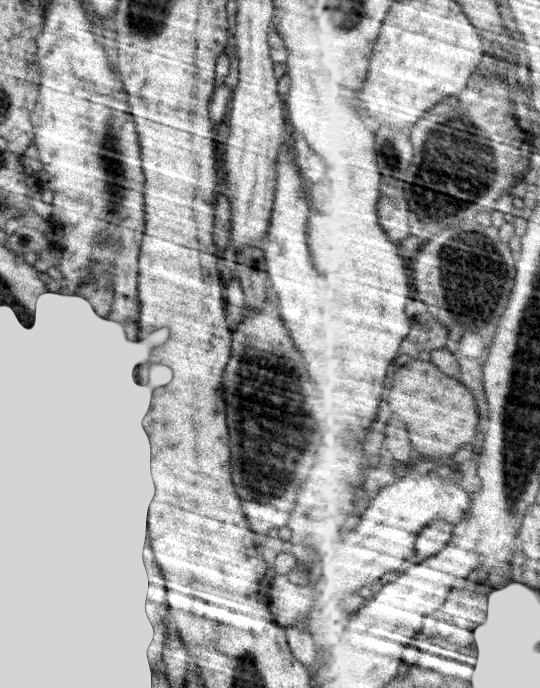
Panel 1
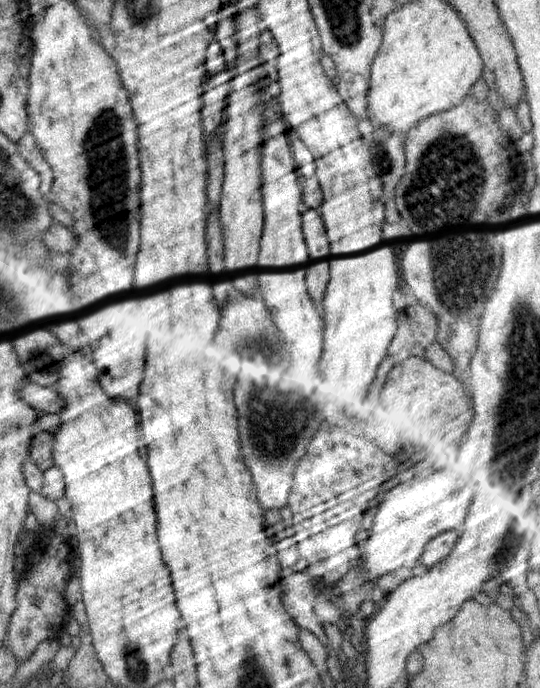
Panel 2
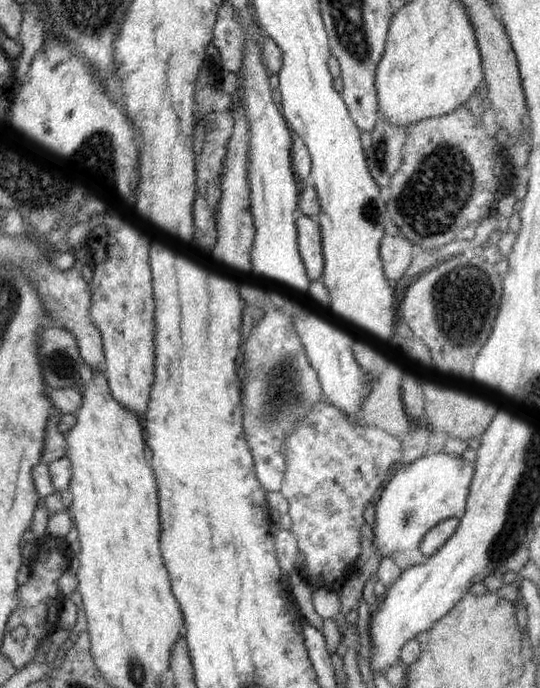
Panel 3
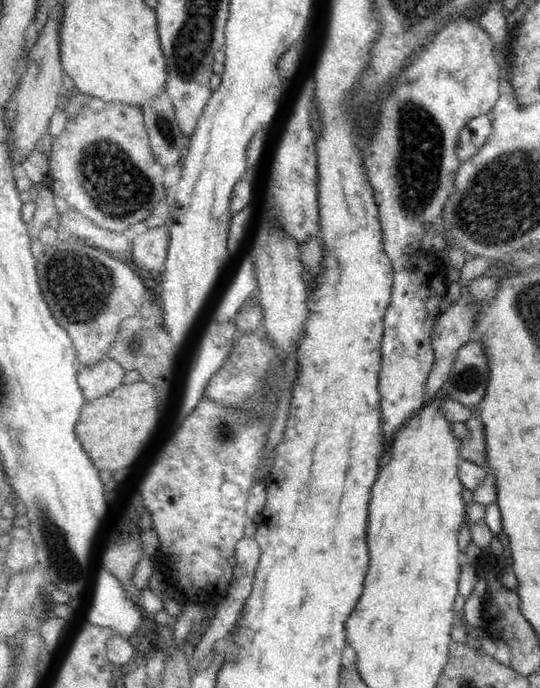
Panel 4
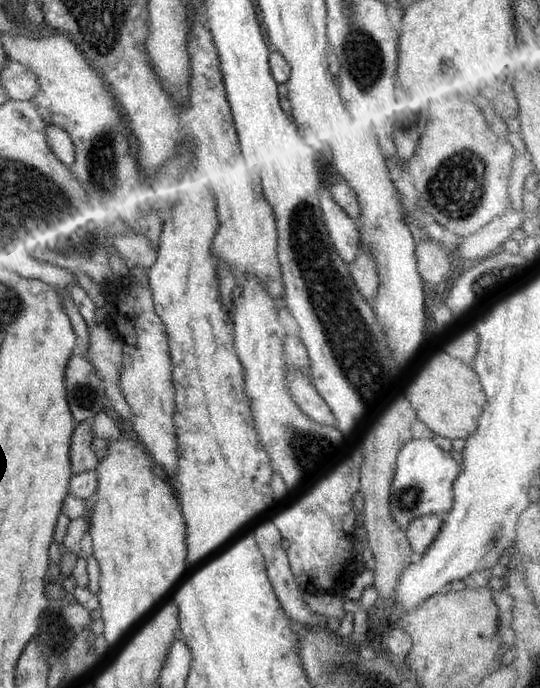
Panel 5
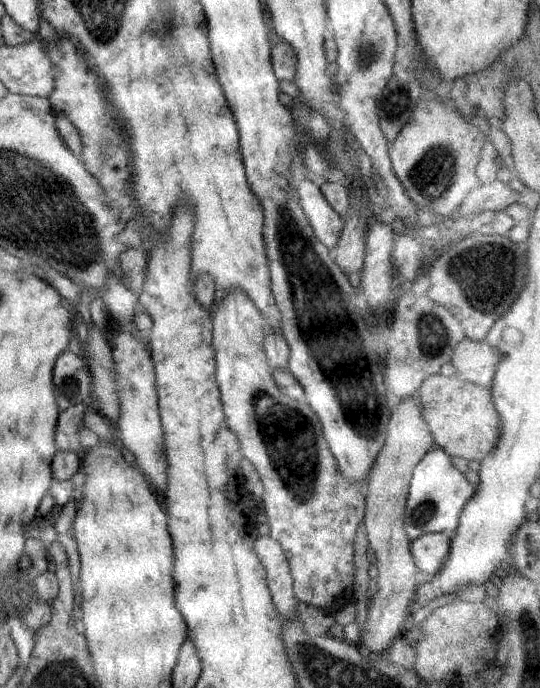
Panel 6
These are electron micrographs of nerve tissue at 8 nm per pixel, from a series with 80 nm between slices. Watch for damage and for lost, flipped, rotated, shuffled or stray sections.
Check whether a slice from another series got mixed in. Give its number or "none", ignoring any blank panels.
none

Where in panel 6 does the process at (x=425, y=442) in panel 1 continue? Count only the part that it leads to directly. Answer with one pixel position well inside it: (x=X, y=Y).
(x=463, y=422)

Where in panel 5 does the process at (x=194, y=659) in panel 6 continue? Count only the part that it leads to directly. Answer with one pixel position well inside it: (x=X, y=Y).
(x=173, y=679)

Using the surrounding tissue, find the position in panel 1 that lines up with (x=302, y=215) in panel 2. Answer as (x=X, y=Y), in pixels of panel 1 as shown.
(x=310, y=217)

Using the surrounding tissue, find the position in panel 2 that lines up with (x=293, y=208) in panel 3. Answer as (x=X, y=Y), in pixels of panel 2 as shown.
(x=297, y=199)

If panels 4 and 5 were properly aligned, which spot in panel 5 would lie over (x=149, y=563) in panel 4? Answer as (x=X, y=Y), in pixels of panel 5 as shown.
(x=365, y=553)

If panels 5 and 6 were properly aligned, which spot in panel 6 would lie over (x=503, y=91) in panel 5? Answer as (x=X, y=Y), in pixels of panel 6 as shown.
(x=485, y=82)

